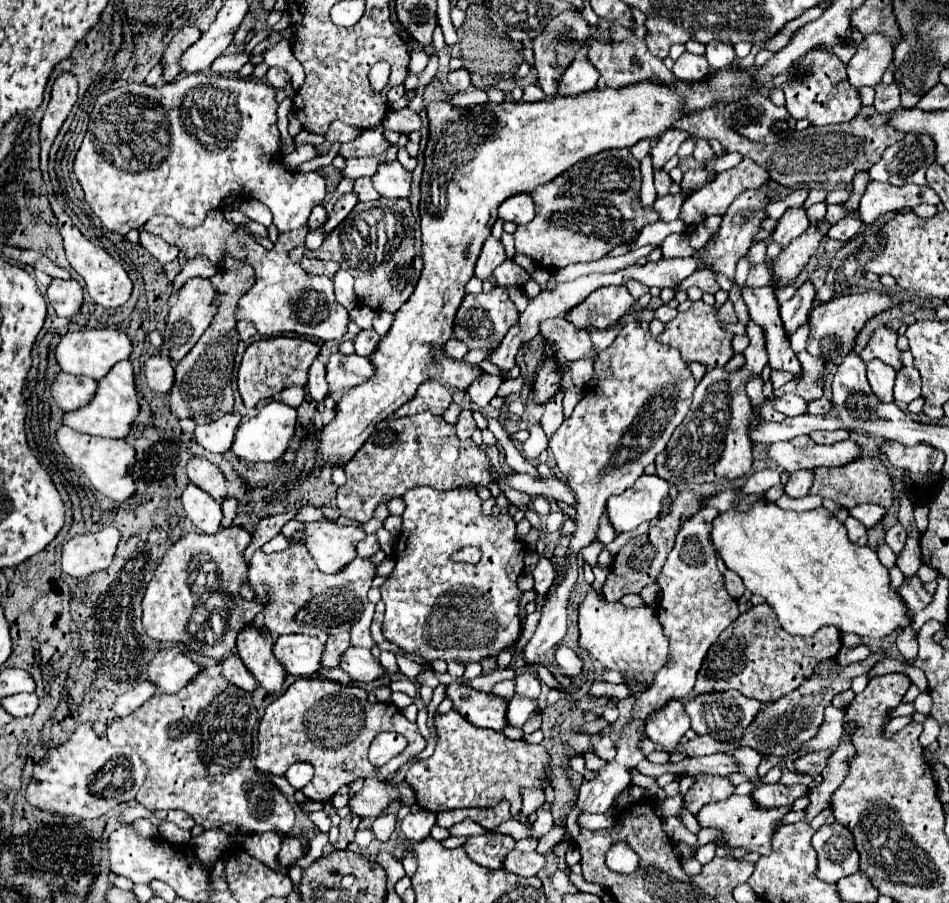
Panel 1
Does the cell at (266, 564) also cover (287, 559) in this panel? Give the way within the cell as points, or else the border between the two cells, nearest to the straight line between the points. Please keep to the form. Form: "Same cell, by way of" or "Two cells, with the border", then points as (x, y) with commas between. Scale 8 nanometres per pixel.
Same cell, by way of (267, 570)

